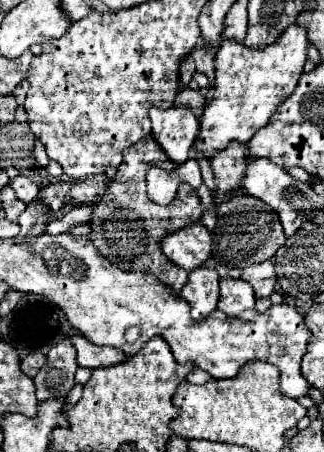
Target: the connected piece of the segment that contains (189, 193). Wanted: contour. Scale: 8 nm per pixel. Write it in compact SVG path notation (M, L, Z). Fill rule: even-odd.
M153 136L141 138L137 144L129 146L123 152L123 162L117 168L115 178L109 182L109 192L101 196L97 204L91 206L91 220L87 226L91 228L89 240L95 244L97 250L103 252L105 258L109 258L111 264L119 266L125 272L141 272L141 274L153 274L159 276L163 284L167 284L173 292L181 292L187 280L187 272L183 268L177 268L167 256L161 252L161 240L165 234L173 234L181 230L185 224L193 224L201 220L205 208L201 206L201 200L189 184L181 184L177 198L169 204L162 206L150 201L147 197L145 174L149 166L159 166L163 170L177 170L179 164L173 164L165 156L165 150L153 140Z

